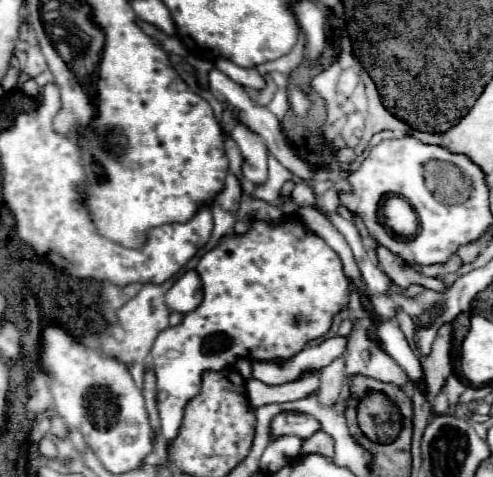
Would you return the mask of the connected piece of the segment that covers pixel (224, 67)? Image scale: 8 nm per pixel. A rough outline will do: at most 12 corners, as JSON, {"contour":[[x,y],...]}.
{"contour":[[226,59],[216,69],[250,89],[264,89],[264,77],[256,69],[242,69]]}

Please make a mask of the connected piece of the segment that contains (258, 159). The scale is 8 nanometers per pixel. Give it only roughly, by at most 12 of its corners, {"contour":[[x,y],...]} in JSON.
{"contour":[[246,125],[230,137],[242,151],[244,177],[254,185],[268,179],[268,149]]}

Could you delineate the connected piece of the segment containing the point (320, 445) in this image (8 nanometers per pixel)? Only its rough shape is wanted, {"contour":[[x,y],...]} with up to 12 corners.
{"contour":[[318,431],[304,441],[302,455],[334,455],[334,439]]}

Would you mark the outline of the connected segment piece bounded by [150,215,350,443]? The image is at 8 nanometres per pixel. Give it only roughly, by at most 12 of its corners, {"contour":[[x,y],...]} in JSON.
{"contour":[[254,221],[150,351],[160,435],[206,369],[284,361],[348,305],[314,233]]}

